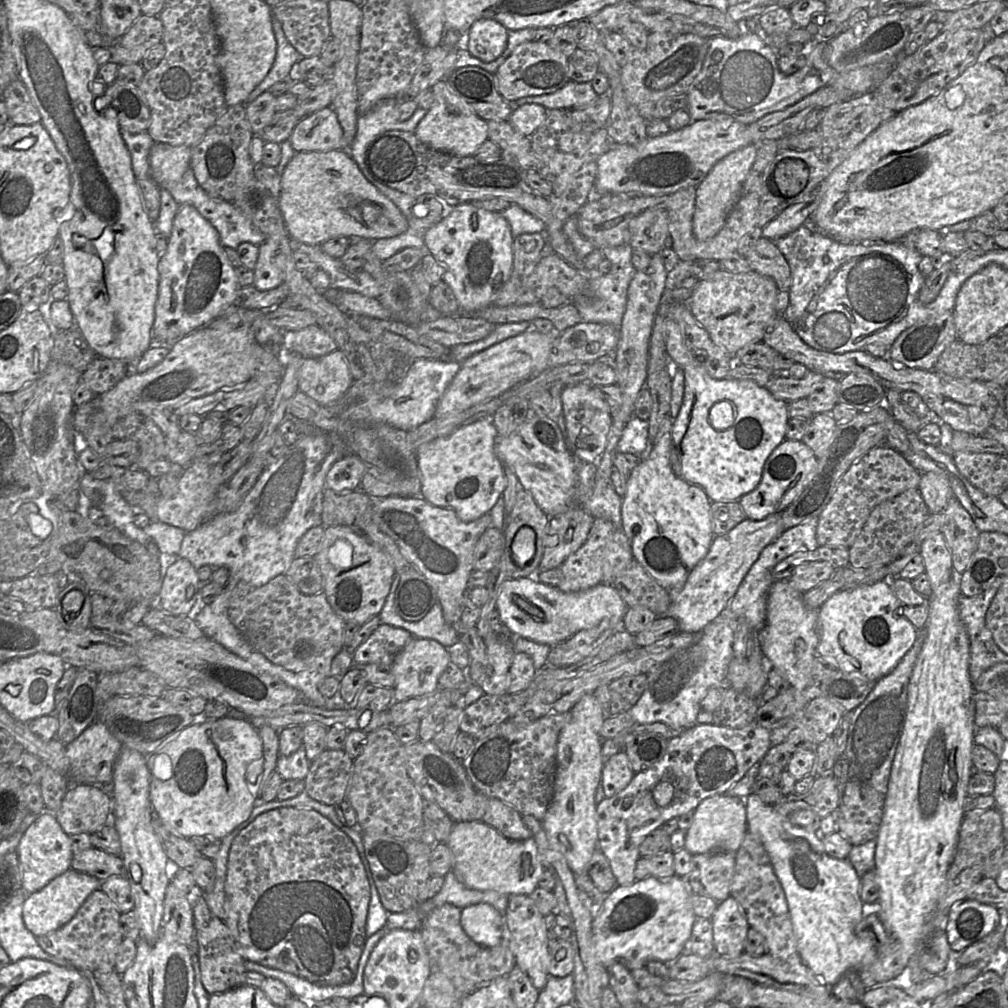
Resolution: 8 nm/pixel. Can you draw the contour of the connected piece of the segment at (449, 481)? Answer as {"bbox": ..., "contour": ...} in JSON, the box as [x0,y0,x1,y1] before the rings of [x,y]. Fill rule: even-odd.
{"bbox":[416,419,506,521],"contour":[[[481,419],[450,435],[424,443],[416,449],[421,477],[421,496],[431,504],[452,510],[462,521],[473,521],[489,513],[506,487],[503,463],[496,453],[497,429],[492,419]]]}

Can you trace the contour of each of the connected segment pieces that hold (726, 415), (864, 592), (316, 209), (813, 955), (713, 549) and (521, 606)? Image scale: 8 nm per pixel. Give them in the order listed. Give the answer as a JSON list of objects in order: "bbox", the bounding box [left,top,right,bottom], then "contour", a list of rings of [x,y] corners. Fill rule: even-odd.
[{"bbox":[665,320,788,502],"contour":[[[666,320],[665,329],[669,360],[684,373],[683,402],[672,426],[672,445],[681,464],[683,479],[703,489],[712,502],[739,501],[758,486],[766,459],[785,440],[788,403],[750,381],[710,377],[688,354],[679,325],[674,320]]]},{"bbox":[817,578,917,682],"contour":[[[888,578],[836,592],[818,610],[817,654],[840,671],[877,682],[889,674],[913,646],[917,630],[900,614]]]},{"bbox":[279,150,408,246],"contour":[[[347,150],[298,152],[280,177],[279,207],[292,240],[320,246],[331,238],[376,241],[408,229],[401,210],[362,173]]]},{"bbox":[744,793,877,987],"contour":[[[751,793],[744,801],[746,807],[747,832],[755,834],[760,838],[769,855],[774,872],[784,890],[794,934],[797,939],[797,953],[800,955],[802,961],[829,987],[835,985],[849,970],[861,971],[872,965],[877,959],[877,947],[874,945],[871,938],[861,938],[856,933],[856,926],[865,917],[867,908],[861,899],[861,877],[858,876],[850,861],[848,859],[835,859],[828,856],[824,849],[822,837],[819,833],[812,833],[802,827],[792,824],[789,820],[789,816],[781,815],[775,810],[773,805],[765,804],[756,794]]]},{"bbox":[659,513,784,633],"contour":[[[774,513],[759,521],[745,519],[726,534],[715,536],[708,553],[692,570],[683,588],[669,591],[671,604],[659,617],[674,618],[679,632],[700,633],[727,607],[762,550],[784,532],[781,516]]]},{"bbox":[496,577,628,647],"contour":[[[529,577],[506,579],[500,588],[496,610],[514,635],[551,647],[583,629],[597,626],[604,618],[621,616],[628,606],[612,585],[603,583],[575,592],[564,592]]]}]

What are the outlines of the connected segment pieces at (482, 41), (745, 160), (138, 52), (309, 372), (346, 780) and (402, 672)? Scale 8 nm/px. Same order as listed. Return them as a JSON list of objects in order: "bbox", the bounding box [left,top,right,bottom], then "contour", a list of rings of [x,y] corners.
[{"bbox":[465,18,508,62],"contour":[[[487,18],[475,21],[465,36],[466,49],[484,62],[496,60],[507,42],[508,30],[498,21]]]},{"bbox":[693,143,758,241],"contour":[[[751,143],[719,160],[706,178],[696,186],[693,234],[698,241],[713,238],[723,228],[730,212],[741,198],[743,184],[752,169],[758,152],[758,144]]]},{"bbox":[111,14,163,65],"contour":[[[141,14],[115,42],[111,61],[119,65],[141,63],[148,51],[162,40],[163,24],[160,17]]]},{"bbox":[298,350,354,406],"contour":[[[335,350],[319,358],[304,358],[298,389],[321,406],[339,400],[354,382],[344,354]]]},{"bbox":[304,749,353,805],"contour":[[[344,749],[324,750],[310,763],[304,791],[327,805],[341,802],[347,797],[353,763]]]},{"bbox":[391,637,450,701],"contour":[[[412,637],[402,650],[393,658],[391,666],[395,681],[394,701],[404,701],[435,691],[438,678],[450,663],[447,648],[434,639]]]}]

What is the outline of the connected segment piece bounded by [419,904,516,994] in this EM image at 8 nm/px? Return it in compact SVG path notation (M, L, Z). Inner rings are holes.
M452 904L437 907L425 917L419 931L429 955L430 974L443 973L457 990L469 994L483 984L508 976L516 964L506 937L495 947L474 942L461 926L461 910Z

